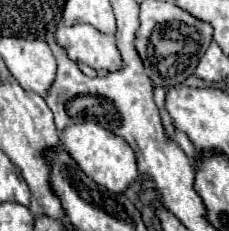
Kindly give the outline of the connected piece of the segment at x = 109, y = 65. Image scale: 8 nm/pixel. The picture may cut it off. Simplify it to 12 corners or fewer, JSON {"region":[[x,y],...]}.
{"region":[[60,25],[72,61],[96,71],[124,65],[116,37],[92,25]]}

